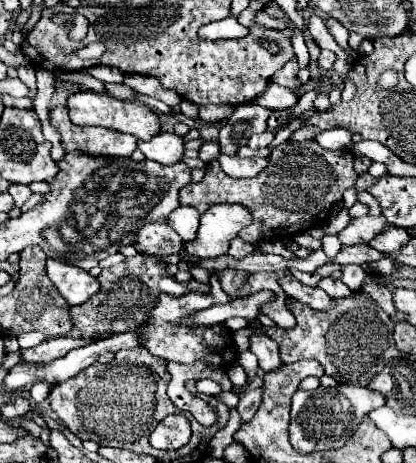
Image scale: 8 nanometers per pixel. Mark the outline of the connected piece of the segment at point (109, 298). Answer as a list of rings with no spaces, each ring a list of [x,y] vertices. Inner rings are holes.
[[[137,254],[133,258],[127,258],[121,264],[115,264],[111,268],[103,268],[101,274],[97,276],[97,282],[101,284],[99,292],[95,296],[91,296],[85,304],[71,308],[73,326],[79,328],[81,338],[85,338],[85,340],[91,340],[91,338],[103,340],[107,336],[145,326],[149,320],[149,314],[151,314],[149,310],[153,310],[153,306],[157,304],[161,294],[169,294],[173,298],[179,298],[179,296],[189,294],[189,292],[201,292],[201,294],[209,292],[209,284],[201,284],[197,280],[181,284],[181,282],[173,280],[167,274],[163,262],[149,258],[145,254]]]

